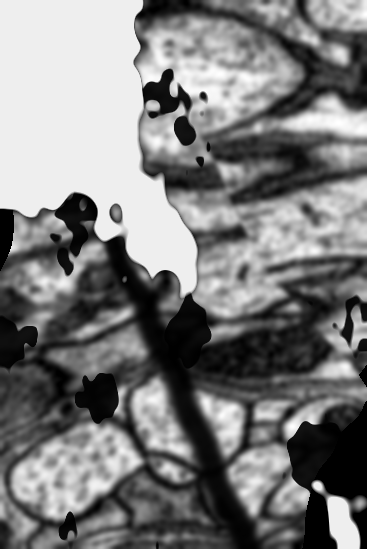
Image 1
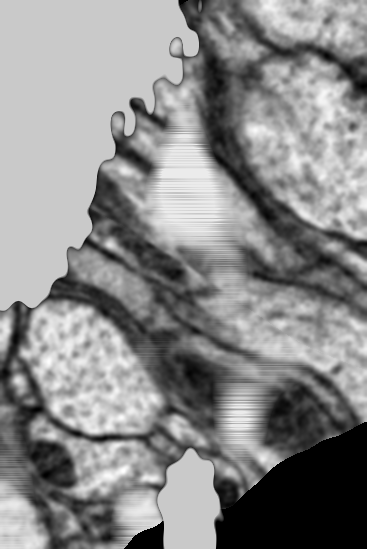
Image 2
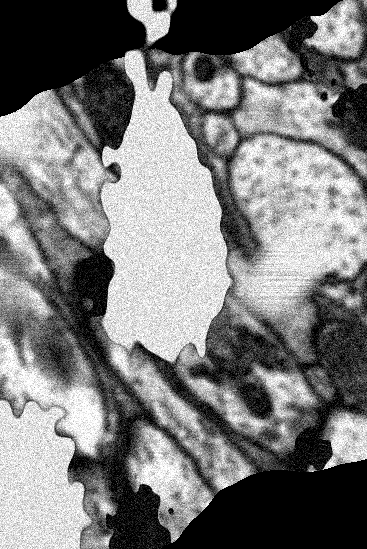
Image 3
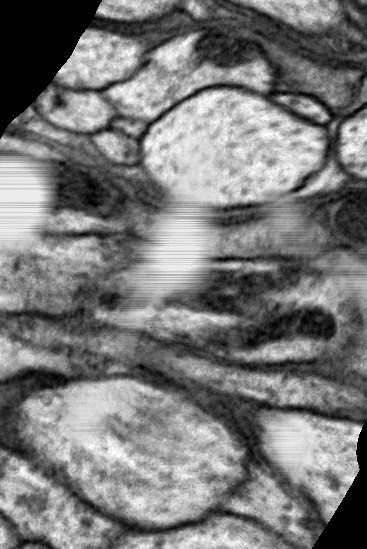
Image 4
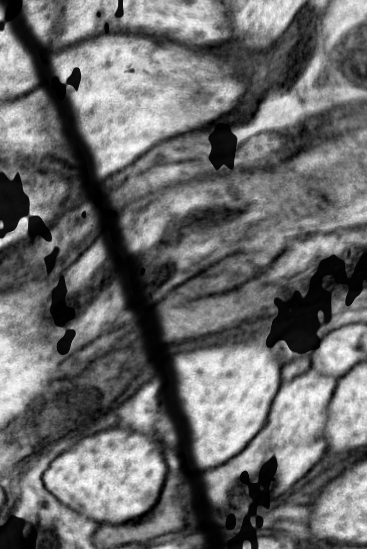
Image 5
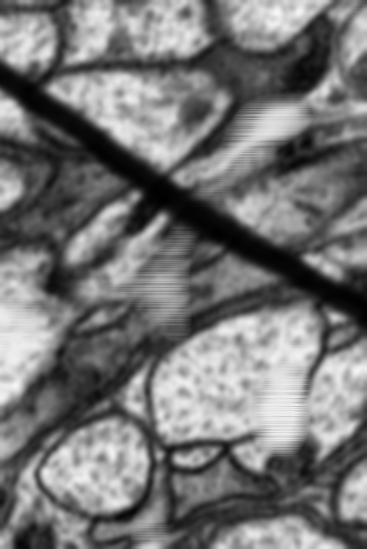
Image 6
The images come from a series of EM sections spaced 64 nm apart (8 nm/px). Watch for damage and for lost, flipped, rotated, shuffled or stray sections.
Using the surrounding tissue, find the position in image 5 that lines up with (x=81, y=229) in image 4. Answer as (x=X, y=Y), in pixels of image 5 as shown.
(x=280, y=261)

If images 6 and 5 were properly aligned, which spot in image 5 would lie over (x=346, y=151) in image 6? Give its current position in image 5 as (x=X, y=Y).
(x=343, y=141)

